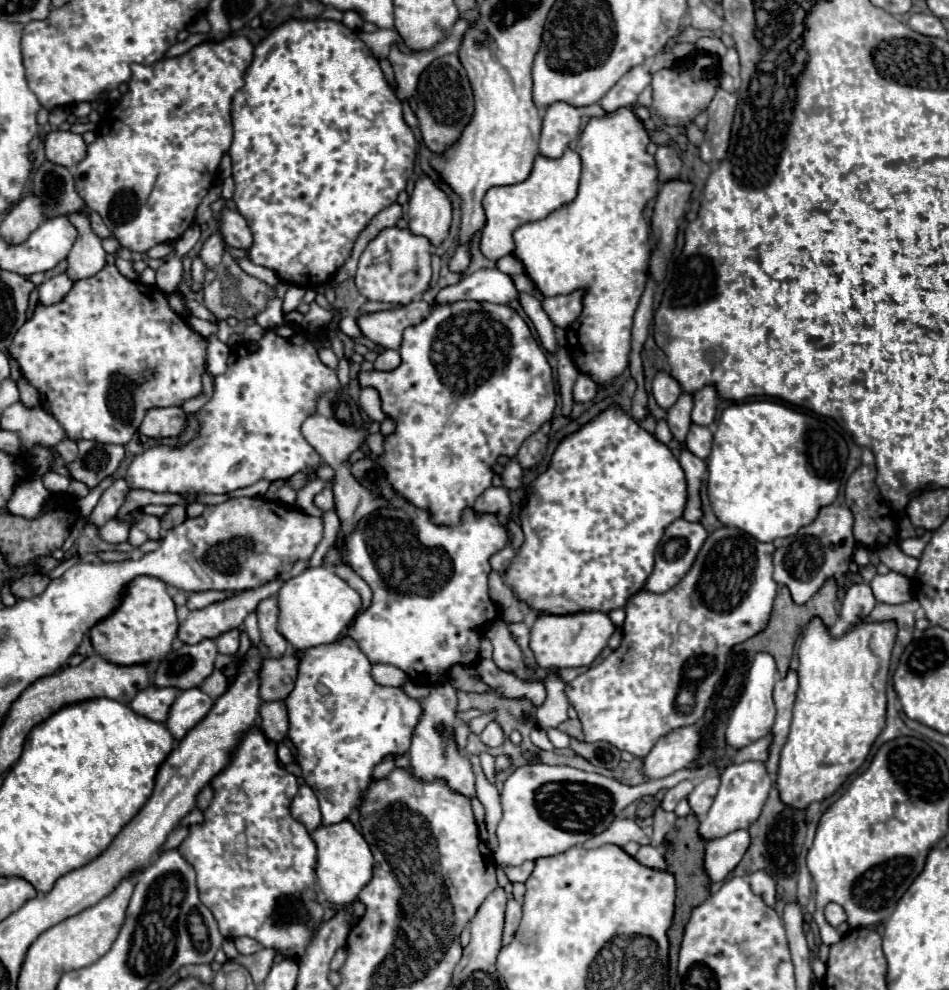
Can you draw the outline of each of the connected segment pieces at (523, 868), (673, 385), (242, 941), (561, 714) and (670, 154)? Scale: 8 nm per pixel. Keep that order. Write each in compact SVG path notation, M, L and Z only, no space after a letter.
M524 861L518 867L502 867L502 869L504 869L510 883L524 883L534 869L534 861Z
M660 371L652 383L652 393L654 393L654 399L656 403L668 411L676 401L678 397L682 395L682 389L680 385L666 373L666 371Z
M236 937L236 939L232 939L232 941L234 941L236 949L238 949L242 955L252 955L252 953L256 953L256 951L260 949L260 943L254 941L252 937Z
M548 671L546 679L542 681L546 687L546 701L536 709L536 723L544 729L548 727L558 727L562 721L568 719L568 707L570 703L566 701L566 681L560 679L558 671Z
M660 145L656 155L654 155L656 163L658 163L658 169L660 169L660 183L666 183L670 179L676 179L680 177L682 173L682 161L678 157L678 153L668 147L668 145Z

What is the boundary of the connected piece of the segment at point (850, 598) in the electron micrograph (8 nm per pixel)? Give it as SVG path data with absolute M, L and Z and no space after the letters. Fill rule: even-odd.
M866 583L852 585L848 589L844 601L842 601L840 619L854 625L860 619L866 619L874 607L876 607L876 599L874 599L874 595L870 591L870 585L866 585Z

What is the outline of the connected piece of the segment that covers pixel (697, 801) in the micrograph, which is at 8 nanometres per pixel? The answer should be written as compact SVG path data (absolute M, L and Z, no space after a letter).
M710 775L710 777L702 779L702 781L694 787L694 791L688 795L688 803L690 803L690 807L692 807L692 813L694 813L698 819L702 819L702 817L708 813L710 805L714 803L718 785L720 785L718 775Z

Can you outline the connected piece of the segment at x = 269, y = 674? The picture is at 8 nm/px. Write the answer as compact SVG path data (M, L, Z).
M292 655L288 657L266 657L262 665L262 685L260 685L260 697L264 701L282 701L286 699L286 693L294 687L298 661L294 661Z

